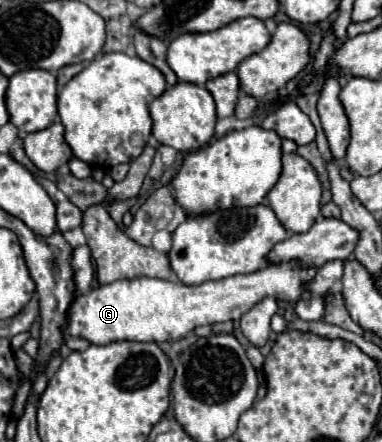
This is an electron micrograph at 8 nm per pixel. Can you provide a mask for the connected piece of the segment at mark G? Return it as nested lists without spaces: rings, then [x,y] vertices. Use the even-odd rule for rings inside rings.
[[[289,260],[281,264],[271,264],[251,274],[229,276],[229,278],[223,278],[217,282],[205,282],[199,286],[185,286],[185,284],[179,286],[171,280],[159,280],[159,278],[117,280],[107,286],[97,286],[89,294],[75,298],[75,304],[71,304],[71,320],[67,324],[67,334],[81,336],[89,340],[91,344],[111,344],[117,340],[137,340],[137,342],[179,340],[187,336],[193,328],[203,326],[203,324],[215,324],[215,322],[227,322],[227,320],[237,322],[247,310],[251,310],[255,304],[259,304],[267,296],[281,302],[297,302],[299,296],[307,290],[307,284],[313,282],[317,270],[319,270],[317,266],[303,268],[299,260]]]

